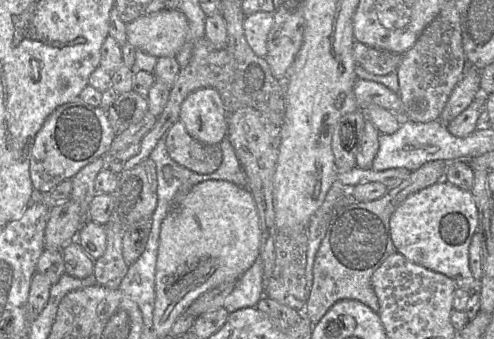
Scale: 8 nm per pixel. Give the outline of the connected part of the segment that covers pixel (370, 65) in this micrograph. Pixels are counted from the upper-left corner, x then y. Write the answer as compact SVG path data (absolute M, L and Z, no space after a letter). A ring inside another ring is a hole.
M355 40L353 58L366 71L376 75L386 75L397 71L402 55L387 50L369 47Z

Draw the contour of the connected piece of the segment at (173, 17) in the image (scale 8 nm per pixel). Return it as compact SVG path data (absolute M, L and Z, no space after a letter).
M163 9L126 24L127 42L159 57L175 57L186 40L188 20L180 9Z

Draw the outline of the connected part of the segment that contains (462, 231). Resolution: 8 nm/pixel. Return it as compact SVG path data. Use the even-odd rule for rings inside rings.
M445 179L409 195L390 217L390 237L396 251L407 260L451 278L457 287L477 291L477 281L469 266L469 246L478 225L478 209L470 190L461 189Z

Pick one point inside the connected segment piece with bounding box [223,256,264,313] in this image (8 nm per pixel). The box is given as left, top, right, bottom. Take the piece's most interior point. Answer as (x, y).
(249, 288)

